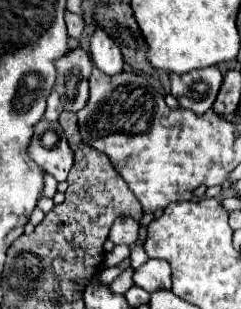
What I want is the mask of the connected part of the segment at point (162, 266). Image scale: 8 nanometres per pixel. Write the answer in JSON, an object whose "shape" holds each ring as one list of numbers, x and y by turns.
{"shape":[[148,259,140,269,134,271,134,283,142,287,148,293,154,293,158,289,170,289,170,265,160,259]]}

